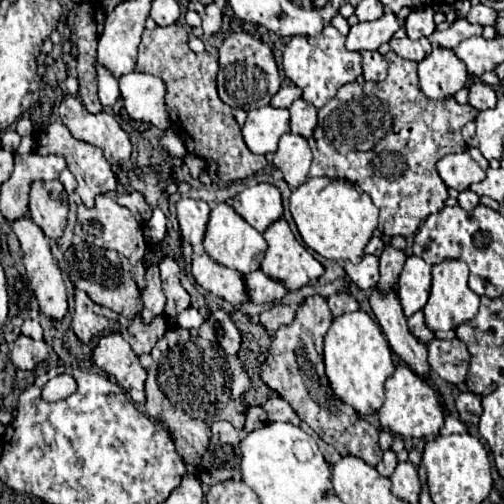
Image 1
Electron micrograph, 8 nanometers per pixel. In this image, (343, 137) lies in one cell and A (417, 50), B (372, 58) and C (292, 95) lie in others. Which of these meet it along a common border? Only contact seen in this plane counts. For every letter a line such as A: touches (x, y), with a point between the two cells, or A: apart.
A: touches (404, 58)
B: touches (386, 75)
C: apart

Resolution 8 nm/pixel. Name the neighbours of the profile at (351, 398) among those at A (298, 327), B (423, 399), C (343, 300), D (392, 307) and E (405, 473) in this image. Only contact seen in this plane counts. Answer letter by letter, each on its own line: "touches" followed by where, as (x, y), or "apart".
A: touches (328, 379)
B: touches (383, 388)
C: touches (346, 312)
D: touches (384, 336)
E: apart

